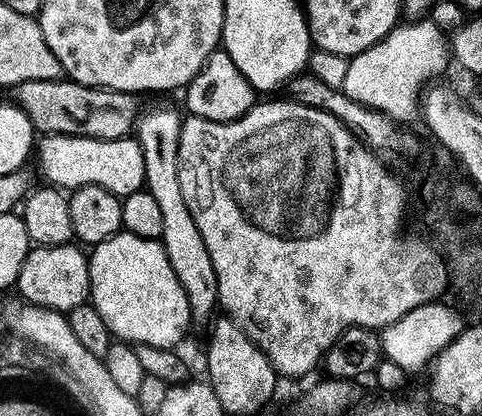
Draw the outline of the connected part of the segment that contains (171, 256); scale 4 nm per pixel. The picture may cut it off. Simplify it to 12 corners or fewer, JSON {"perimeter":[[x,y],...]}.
{"perimeter":[[142,111],[144,191],[192,323],[219,308],[211,254],[179,190],[182,113]]}

